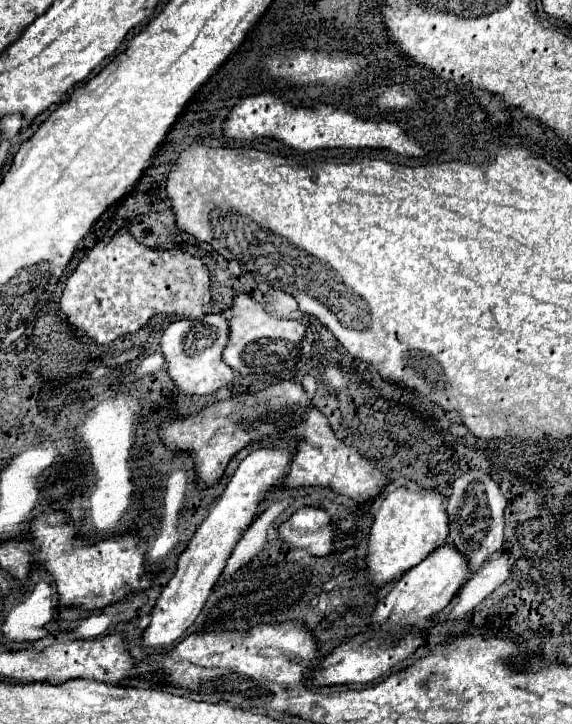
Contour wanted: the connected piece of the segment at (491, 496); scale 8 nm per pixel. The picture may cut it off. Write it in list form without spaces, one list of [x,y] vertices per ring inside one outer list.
[[[468,470],[452,486],[452,496],[448,498],[448,518],[450,518],[450,542],[468,562],[468,578],[478,572],[478,568],[502,548],[504,544],[504,508],[506,498],[502,496],[496,482],[478,470]]]

